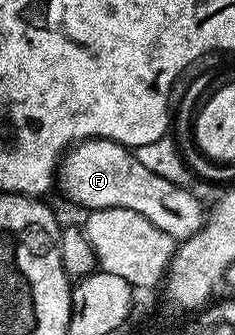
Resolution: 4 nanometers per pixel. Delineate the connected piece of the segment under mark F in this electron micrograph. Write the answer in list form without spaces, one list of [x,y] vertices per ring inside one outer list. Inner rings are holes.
[[[86,138],[83,142],[71,145],[70,149],[62,155],[58,168],[56,171],[56,186],[57,189],[62,189],[62,194],[66,198],[71,198],[78,206],[83,206],[83,211],[89,212],[92,210],[103,210],[104,208],[128,208],[132,212],[140,212],[140,216],[144,216],[144,220],[150,221],[152,224],[156,224],[156,228],[160,228],[160,232],[168,232],[168,236],[172,236],[176,240],[183,238],[191,238],[193,234],[202,227],[202,223],[205,222],[207,211],[202,210],[202,202],[191,191],[192,189],[185,186],[177,186],[176,183],[170,183],[168,180],[164,180],[161,176],[156,176],[151,169],[144,168],[140,164],[140,160],[137,159],[135,151],[119,144],[119,142],[113,142],[107,138]]]

